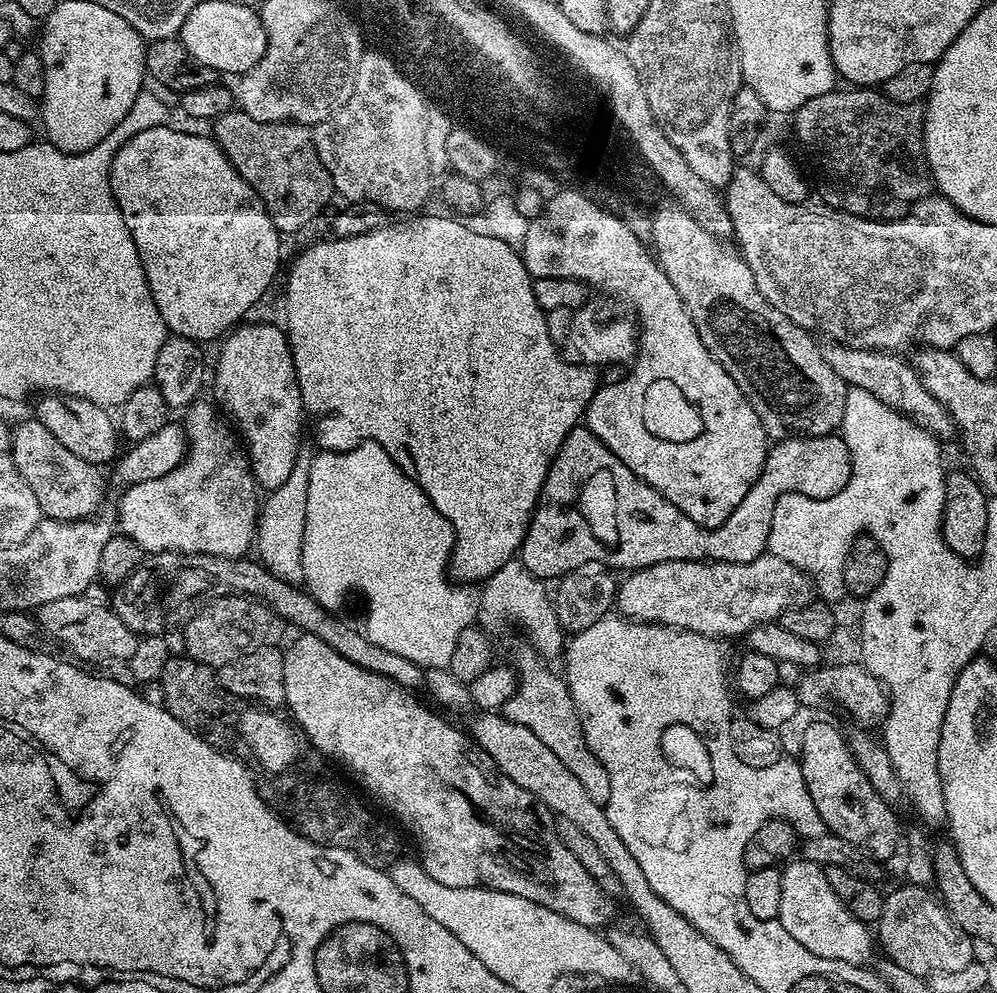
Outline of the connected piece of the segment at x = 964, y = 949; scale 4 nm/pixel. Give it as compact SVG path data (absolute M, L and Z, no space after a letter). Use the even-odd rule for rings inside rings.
M901 883L901 888L896 888L892 893L884 896L884 905L882 906L882 914L878 921L878 929L880 928L880 936L878 932L878 944L884 947L883 955L887 959L898 966L902 966L911 974L920 977L930 977L936 972L942 970L962 970L962 966L973 963L972 947L974 941L971 936L967 936L948 914L948 909L935 895L928 893L927 887L918 884Z

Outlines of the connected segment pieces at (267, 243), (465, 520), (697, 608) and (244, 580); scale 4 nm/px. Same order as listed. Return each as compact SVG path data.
M163 124L150 130L142 130L130 138L118 150L118 154L111 157L110 177L112 179L112 196L116 199L118 210L134 238L134 246L138 246L138 258L142 258L142 266L146 274L146 282L150 286L150 294L158 306L158 314L162 314L164 325L169 333L185 336L197 342L223 337L264 295L268 287L276 280L276 271L280 268L280 240L281 233L276 231L270 214L258 198L258 194L238 174L238 170L228 160L228 155L220 148L211 135L199 136L196 132L183 132L180 128L172 128Z
M412 214L407 218L400 218L397 224L385 222L379 228L370 230L366 234L354 234L353 236L336 236L332 240L320 240L317 244L312 244L296 261L292 264L292 269L288 272L288 301L285 302L284 308L288 311L288 324L286 331L288 334L288 344L292 347L292 357L294 358L294 370L296 371L297 384L301 390L301 402L303 411L306 413L307 423L312 423L312 436L316 439L316 448L325 452L348 452L356 448L364 440L379 440L385 445L392 446L392 443L401 444L404 448L416 452L412 460L416 463L416 468L424 472L418 476L420 489L428 495L432 504L445 518L452 523L452 551L450 553L450 576L453 581L459 582L464 586L479 585L481 582L490 579L493 574L506 562L510 562L519 553L520 546L524 542L524 535L528 532L528 526L532 522L532 513L536 510L536 505L540 503L540 492L544 488L544 483L548 477L550 466L562 446L562 442L570 434L572 428L581 423L582 417L587 413L588 403L592 401L592 395L596 393L598 381L591 367L582 363L567 362L560 357L560 352L556 349L556 344L552 341L552 336L548 333L549 317L538 306L534 298L532 289L533 277L529 276L526 266L524 265L521 253L510 247L506 242L498 242L498 238L488 235L487 231L479 230L475 232L472 228L467 228L463 219L457 218L452 214L443 214L444 216L420 216L424 214Z
M771 554L754 558L754 562L737 564L671 560L629 571L625 576L628 577L624 581L619 581L614 599L615 611L621 617L642 624L663 624L666 628L680 628L683 632L697 632L713 638L743 635L756 624L775 621L786 609L801 603L809 595L810 584L809 577L787 558Z
M158 552L149 555L139 568L126 578L122 585L124 597L114 610L137 634L160 634L171 624L183 625L185 620L210 600L223 596L250 596L265 604L274 614L278 614L285 625L292 624L301 633L322 638L342 658L370 670L374 674L382 674L404 688L416 690L426 676L425 669L419 664L410 662L410 658L402 658L402 654L394 654L394 650L384 650L382 646L374 646L370 638L365 636L359 627L339 620L336 614L319 604L313 596L309 596L303 587L288 584L270 574L263 564L252 558L227 560L217 556L188 556L185 552Z

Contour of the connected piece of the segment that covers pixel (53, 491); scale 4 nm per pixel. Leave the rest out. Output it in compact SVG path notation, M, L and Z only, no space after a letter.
M29 418L14 424L11 429L11 458L34 491L41 513L54 520L83 520L91 517L104 496L101 469L95 464L87 464L78 458L78 454L70 454L70 450L66 450L66 446L40 420Z

